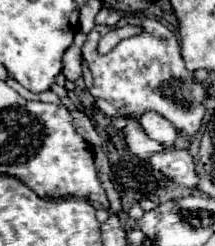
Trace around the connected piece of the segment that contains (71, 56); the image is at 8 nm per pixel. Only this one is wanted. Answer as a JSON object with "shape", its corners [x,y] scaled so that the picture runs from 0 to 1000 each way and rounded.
{"shape":[[[363,130],[335,187],[298,211],[288,301],[335,333],[381,317],[381,187],[391,187],[391,171],[400,171],[400,138]]]}

